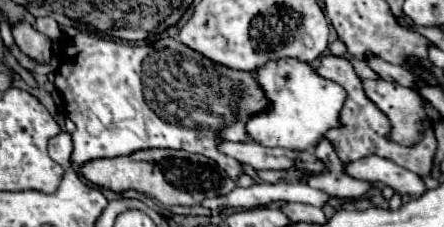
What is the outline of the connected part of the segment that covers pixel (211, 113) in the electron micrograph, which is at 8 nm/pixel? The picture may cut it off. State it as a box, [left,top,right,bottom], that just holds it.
[54,33,266,181]

